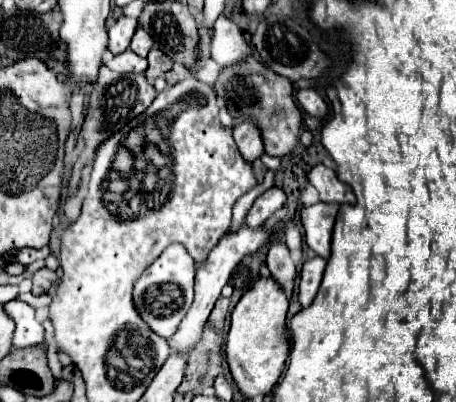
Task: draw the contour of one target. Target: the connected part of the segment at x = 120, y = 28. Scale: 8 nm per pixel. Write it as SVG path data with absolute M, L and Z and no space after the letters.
M119 16L115 26L109 28L109 52L111 54L121 54L129 48L131 38L137 30L137 18L127 18L127 16Z

